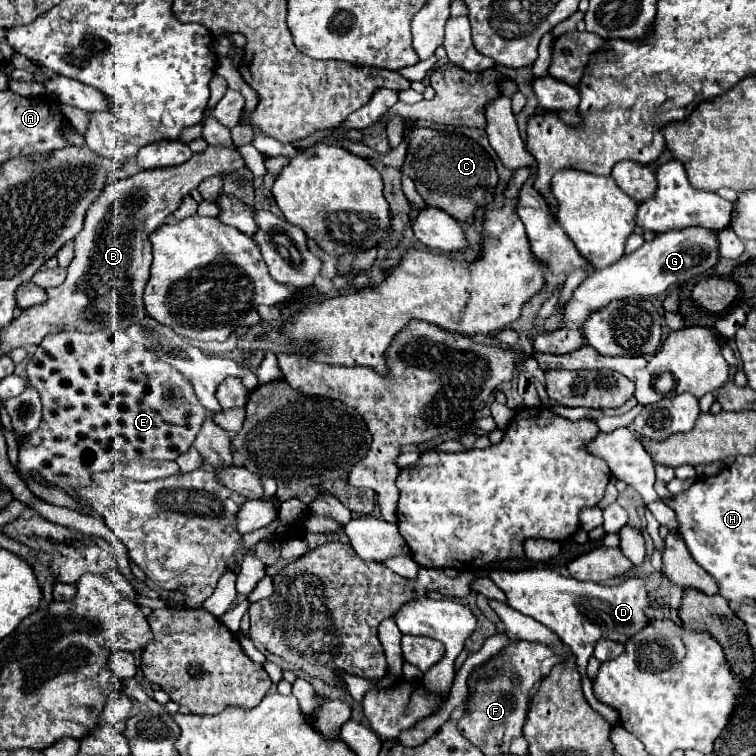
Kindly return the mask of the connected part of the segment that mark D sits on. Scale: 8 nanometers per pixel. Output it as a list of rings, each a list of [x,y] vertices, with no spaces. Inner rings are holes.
[[[495,570],[490,574],[490,580],[506,594],[508,606],[546,624],[552,632],[558,634],[564,644],[572,648],[572,654],[576,656],[578,668],[582,672],[582,688],[586,700],[608,722],[618,723],[618,711],[599,702],[595,697],[592,682],[587,675],[587,665],[598,638],[610,638],[624,644],[648,622],[648,618],[644,616],[644,610],[648,606],[644,582],[640,578],[628,578],[620,586],[602,586],[594,582],[578,582],[554,570]]]

